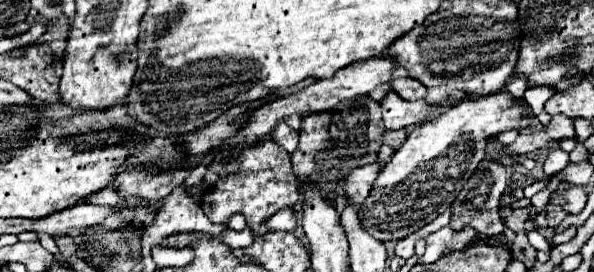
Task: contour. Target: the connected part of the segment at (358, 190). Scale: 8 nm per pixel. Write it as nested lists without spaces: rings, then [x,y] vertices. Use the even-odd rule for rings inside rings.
[[[370,163],[370,165],[364,165],[364,167],[354,169],[348,175],[348,181],[346,181],[346,197],[348,197],[348,203],[350,205],[360,207],[364,203],[364,199],[372,191],[372,185],[374,185],[380,169],[382,169],[382,163]]]

